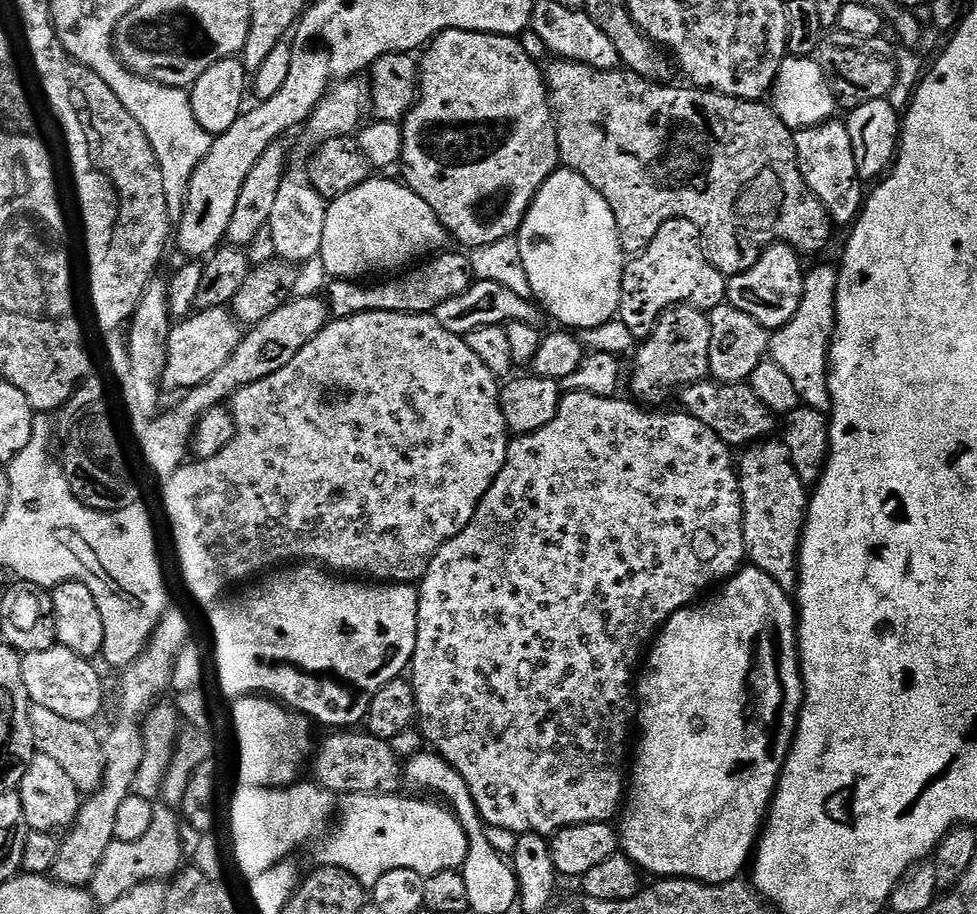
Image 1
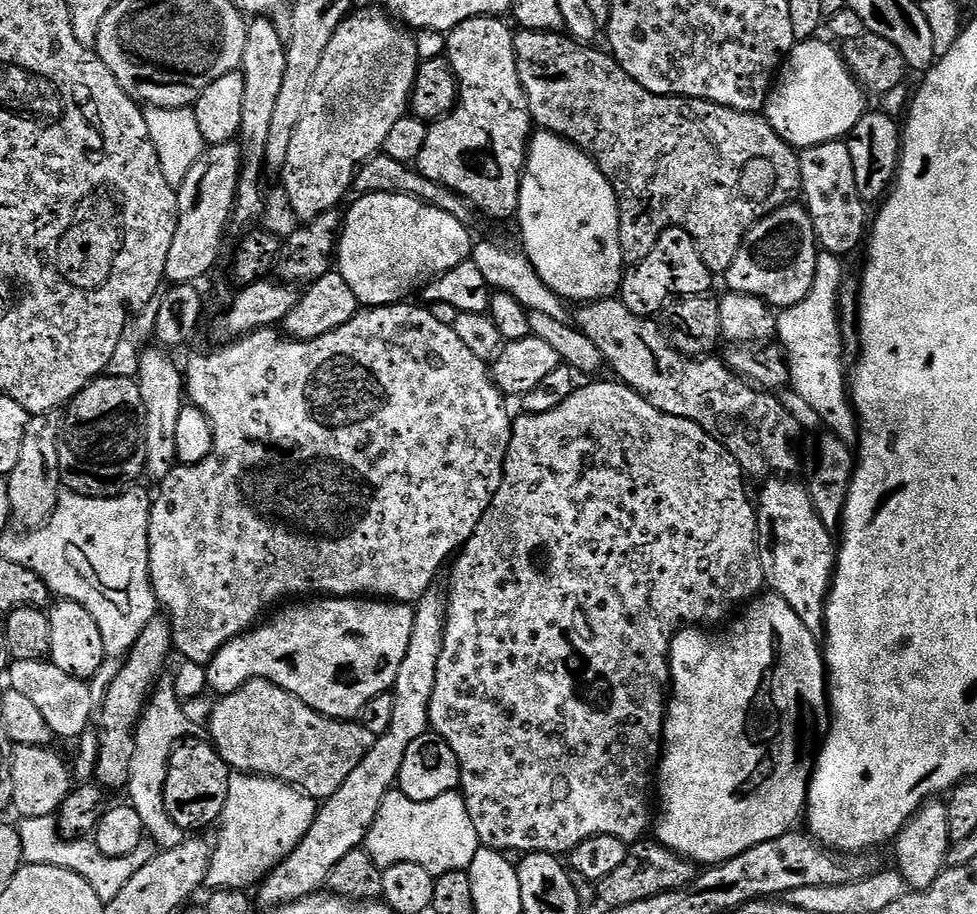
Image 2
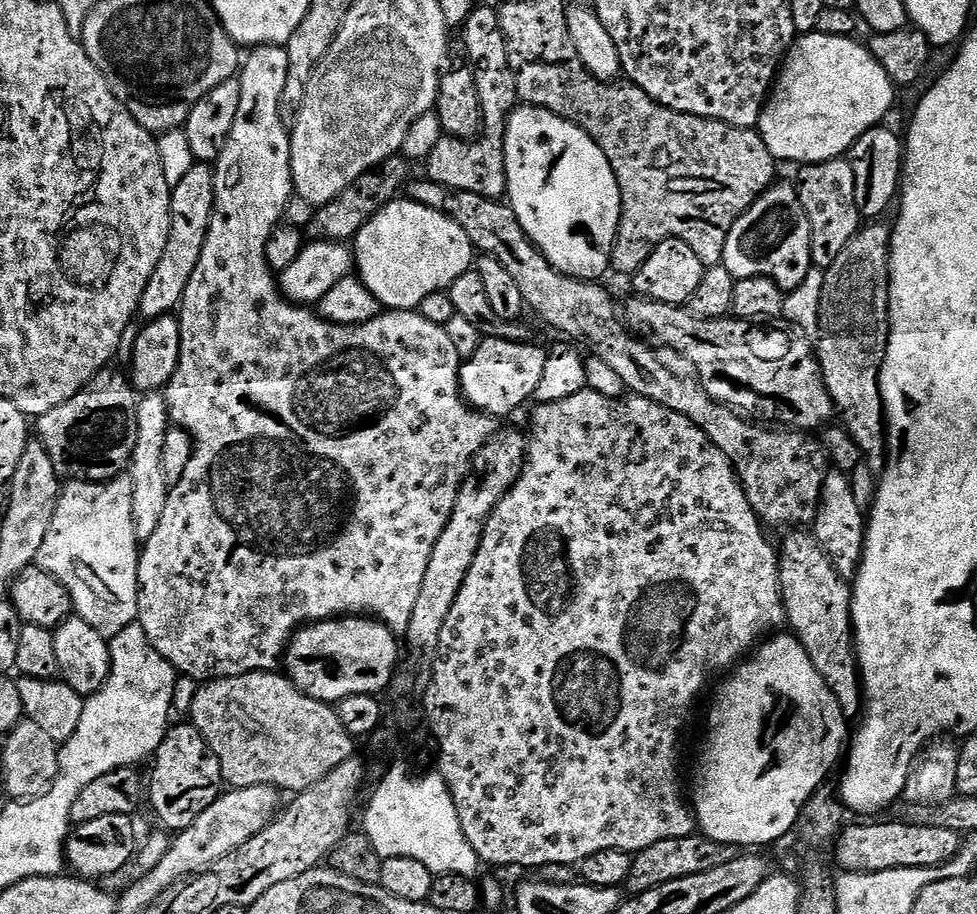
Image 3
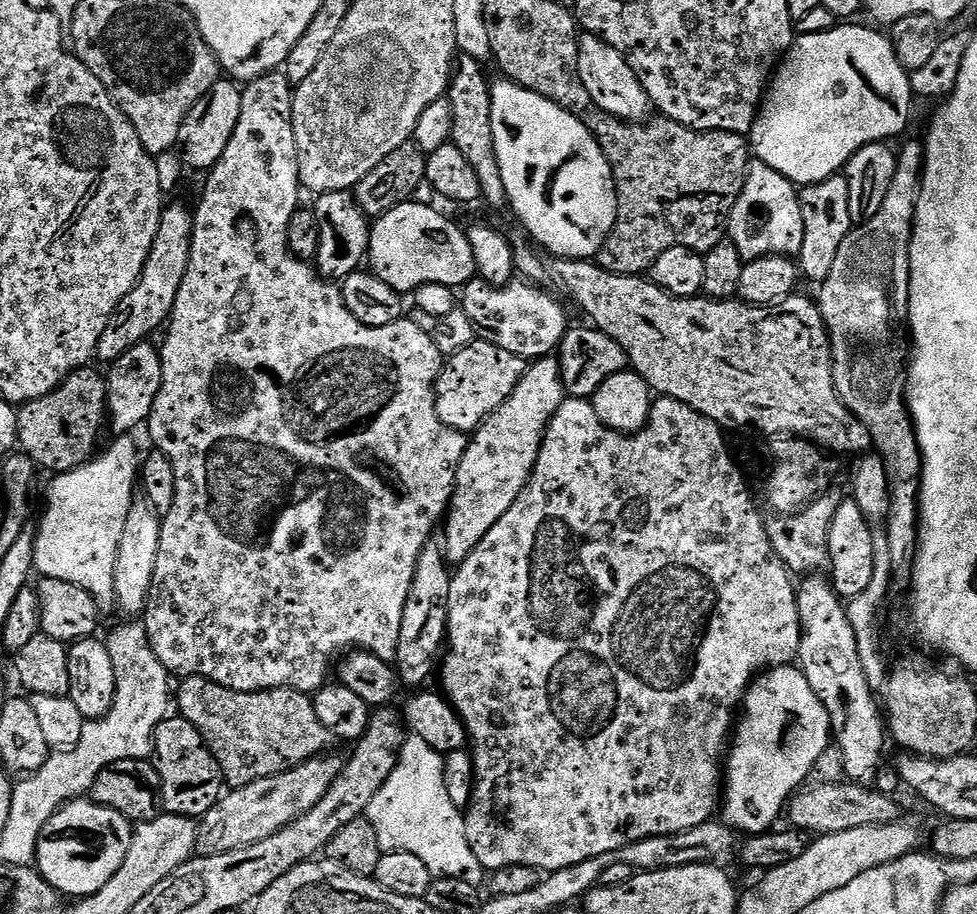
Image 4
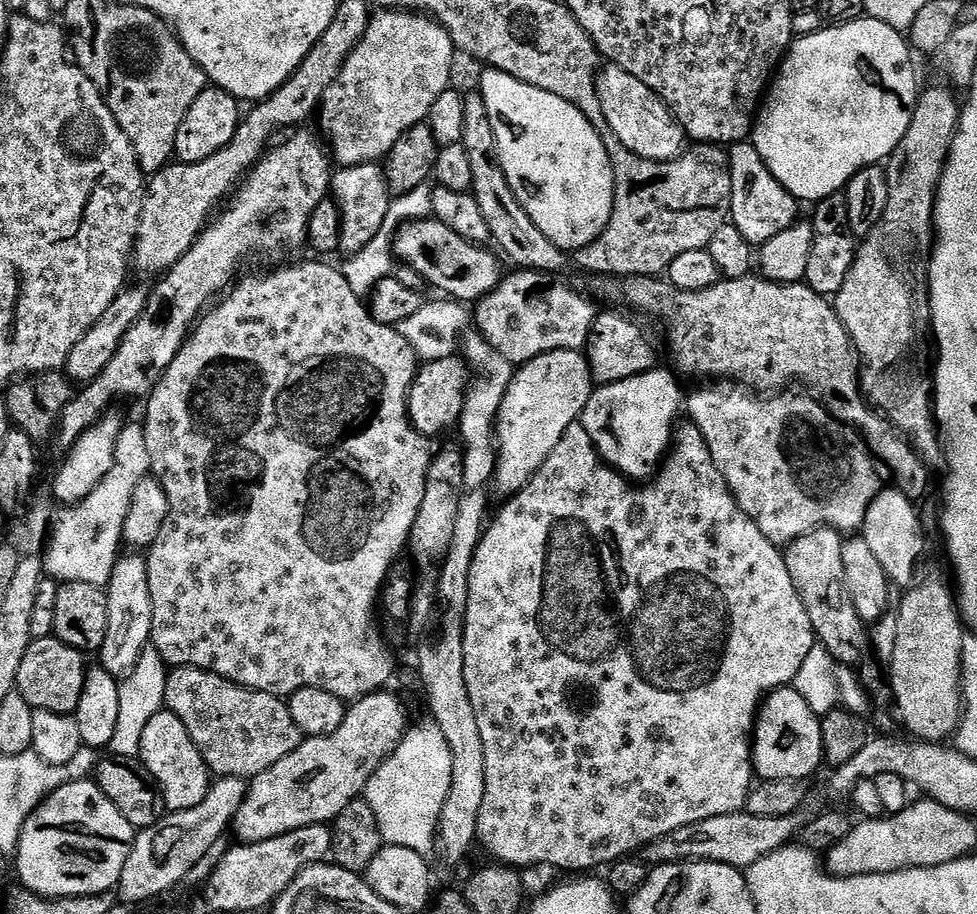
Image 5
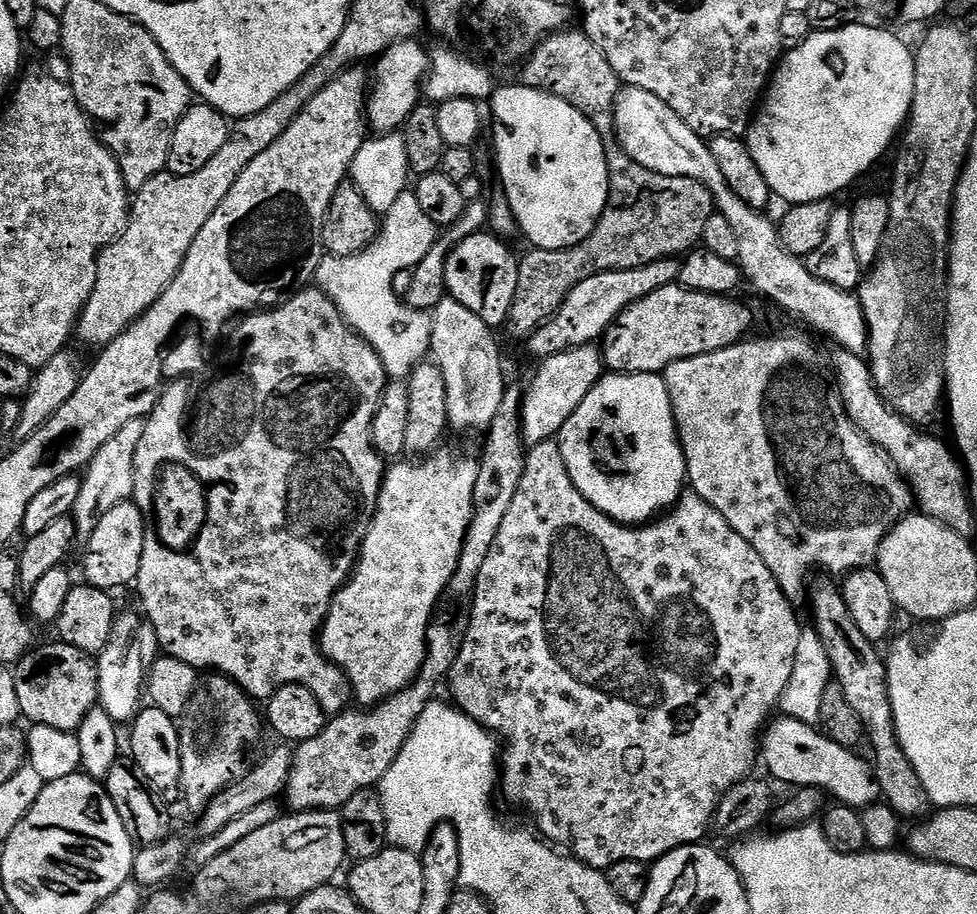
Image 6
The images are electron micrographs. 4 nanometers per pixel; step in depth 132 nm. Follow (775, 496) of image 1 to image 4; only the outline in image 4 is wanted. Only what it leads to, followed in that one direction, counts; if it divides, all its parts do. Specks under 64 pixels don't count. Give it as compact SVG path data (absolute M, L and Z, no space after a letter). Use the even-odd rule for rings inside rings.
M808 574L799 581L796 588L796 605L800 619L800 655L799 667L804 673L806 682L818 694L822 706L826 706L826 714L832 727L831 739L842 750L845 762L845 781L850 784L860 784L863 788L873 787L877 783L877 775L882 769L880 759L884 756L884 736L886 740L886 716L882 704L878 701L877 693L870 688L866 673L862 668L862 659L858 654L858 641L854 628L850 624L845 601L832 586L831 579L820 574Z

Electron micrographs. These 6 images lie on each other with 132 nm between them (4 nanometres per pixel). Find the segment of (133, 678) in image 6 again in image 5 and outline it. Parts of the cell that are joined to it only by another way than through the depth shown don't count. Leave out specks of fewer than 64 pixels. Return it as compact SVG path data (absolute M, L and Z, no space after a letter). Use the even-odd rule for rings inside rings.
M140 554L121 555L116 561L106 585L110 618L106 622L106 642L102 642L98 653L99 667L105 668L111 676L129 676L138 658L149 647L152 639L152 603L150 602L150 582L148 562Z

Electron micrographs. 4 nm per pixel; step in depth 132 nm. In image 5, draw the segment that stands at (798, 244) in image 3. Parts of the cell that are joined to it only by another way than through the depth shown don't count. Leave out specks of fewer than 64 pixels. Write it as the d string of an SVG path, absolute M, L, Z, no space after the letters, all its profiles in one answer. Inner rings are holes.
M750 142L731 145L726 152L732 173L732 197L728 203L730 223L736 227L738 234L748 244L759 246L770 242L777 234L782 234L796 223L798 201L770 174L766 162L762 162L762 154Z

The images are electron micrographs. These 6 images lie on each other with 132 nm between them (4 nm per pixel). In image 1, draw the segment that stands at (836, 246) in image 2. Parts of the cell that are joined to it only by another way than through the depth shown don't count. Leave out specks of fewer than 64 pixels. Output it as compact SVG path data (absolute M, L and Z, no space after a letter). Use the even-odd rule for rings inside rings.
M833 118L824 124L799 129L795 138L796 157L806 186L826 206L833 225L851 225L864 207L866 188L858 174L858 162L854 162L854 142L850 142L847 123L843 119Z

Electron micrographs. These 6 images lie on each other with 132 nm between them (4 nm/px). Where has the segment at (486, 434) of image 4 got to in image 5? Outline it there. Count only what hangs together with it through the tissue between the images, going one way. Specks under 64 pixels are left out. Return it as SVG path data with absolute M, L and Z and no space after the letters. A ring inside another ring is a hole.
M567 348L566 350L550 350L550 354L542 354L538 358L534 358L530 362L519 365L513 371L512 381L510 386L506 390L506 394L502 398L502 404L498 406L498 414L496 415L496 431L494 433L494 447L496 449L496 472L494 475L494 492L503 498L511 498L520 491L521 488L524 488L528 483L534 478L534 474L538 474L538 470L546 462L546 458L554 450L554 446L563 438L563 436L569 435L572 423L579 421L584 414L584 408L590 402L594 391L594 381L592 378L591 372L588 370L588 359L585 356L583 351L577 350L575 348Z

